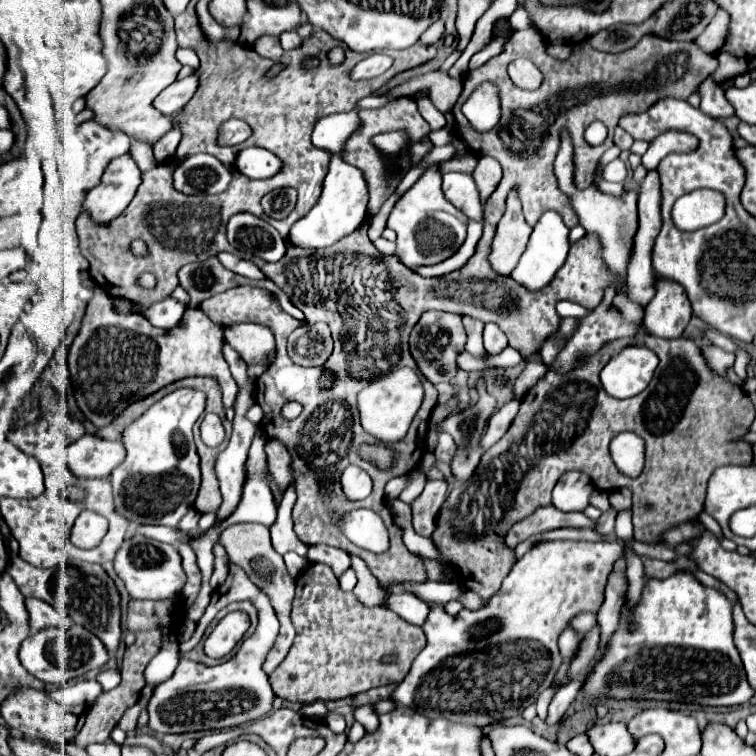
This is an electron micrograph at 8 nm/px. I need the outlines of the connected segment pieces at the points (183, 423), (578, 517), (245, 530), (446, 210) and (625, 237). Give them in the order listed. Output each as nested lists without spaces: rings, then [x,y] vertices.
[[[176,389],[154,403],[138,421],[128,425],[122,433],[122,443],[128,451],[122,465],[118,465],[110,479],[114,487],[114,501],[116,509],[132,519],[136,525],[152,523],[152,525],[168,525],[178,527],[180,519],[186,511],[192,509],[192,501],[196,501],[196,493],[200,489],[200,457],[196,453],[196,445],[192,439],[192,427],[196,419],[204,413],[206,395],[204,391],[196,389]]]
[[[548,505],[548,507],[538,508],[534,515],[518,521],[516,527],[508,531],[506,545],[514,549],[520,541],[526,541],[528,537],[544,533],[544,531],[552,531],[560,527],[584,529],[584,527],[594,527],[594,525],[596,521],[586,517],[584,513],[564,513],[564,511],[558,511],[554,505]]]
[[[238,523],[238,525],[232,525],[232,527],[228,527],[222,533],[220,543],[226,549],[230,561],[240,565],[248,573],[252,583],[258,585],[268,595],[268,599],[270,599],[270,603],[272,603],[272,607],[274,607],[274,611],[278,615],[280,635],[278,635],[276,645],[272,647],[272,651],[268,653],[266,663],[264,663],[264,671],[270,675],[282,663],[282,659],[286,657],[286,653],[288,653],[288,649],[290,649],[290,645],[294,641],[294,625],[290,621],[290,609],[292,609],[292,599],[294,599],[294,579],[286,571],[282,555],[278,555],[274,551],[274,547],[270,543],[268,527],[264,527],[264,525],[258,525],[258,523]]]
[[[434,165],[398,199],[388,217],[388,227],[394,229],[398,235],[396,255],[410,269],[418,269],[422,265],[436,265],[452,257],[466,239],[468,217],[458,211],[450,201],[446,201],[440,185],[440,171],[438,165]]]
[[[562,185],[560,189],[564,189],[566,195],[570,195],[574,211],[580,217],[580,225],[588,231],[588,233],[596,233],[600,235],[600,241],[604,245],[604,263],[614,269],[616,273],[620,273],[622,277],[626,277],[626,265],[630,259],[630,251],[632,251],[632,241],[634,241],[634,233],[636,233],[636,223],[638,223],[638,213],[636,213],[636,199],[638,195],[634,191],[624,193],[620,199],[606,195],[594,187],[588,189],[576,189],[574,185]]]

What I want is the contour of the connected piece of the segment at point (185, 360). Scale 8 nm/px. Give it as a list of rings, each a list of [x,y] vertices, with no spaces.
[[[94,287],[94,297],[88,301],[86,317],[82,321],[78,349],[68,355],[76,403],[100,429],[110,425],[132,401],[140,401],[140,397],[148,397],[184,377],[212,375],[222,387],[224,407],[230,409],[234,405],[238,385],[224,361],[222,345],[224,329],[212,323],[200,309],[188,309],[186,323],[178,323],[174,329],[164,331],[150,325],[140,313],[116,313],[112,309],[112,299],[100,287]]]

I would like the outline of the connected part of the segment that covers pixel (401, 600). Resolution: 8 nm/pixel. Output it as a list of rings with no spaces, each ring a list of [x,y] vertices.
[[[402,589],[392,591],[392,595],[386,599],[386,607],[412,625],[422,625],[424,619],[428,617],[428,605],[422,599],[418,599],[414,593]]]

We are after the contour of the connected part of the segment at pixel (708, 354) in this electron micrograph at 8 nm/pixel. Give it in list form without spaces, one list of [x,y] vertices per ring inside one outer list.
[[[706,347],[706,349],[702,349],[702,353],[708,359],[708,365],[720,375],[726,375],[726,369],[732,367],[735,362],[735,354],[726,353],[720,347]]]

